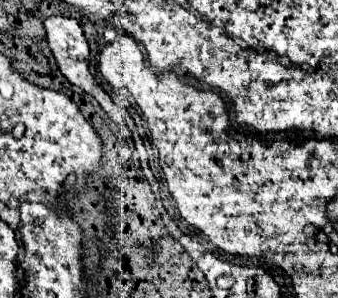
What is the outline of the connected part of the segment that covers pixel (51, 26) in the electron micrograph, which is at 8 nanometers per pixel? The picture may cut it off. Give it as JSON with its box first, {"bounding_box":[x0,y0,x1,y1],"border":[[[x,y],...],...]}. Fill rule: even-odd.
{"bounding_box":[44,17,122,123],"border":[[[48,17],[44,19],[44,29],[46,29],[46,37],[48,37],[48,45],[52,49],[52,55],[58,63],[58,69],[62,71],[62,75],[72,83],[72,85],[78,85],[82,87],[86,93],[90,93],[100,105],[102,109],[118,123],[122,113],[120,113],[120,107],[112,101],[110,95],[104,93],[104,89],[96,83],[96,79],[90,75],[90,61],[88,61],[88,55],[90,55],[90,47],[88,47],[88,41],[84,37],[84,31],[80,27],[80,23],[76,19],[68,19],[68,17]]]}

